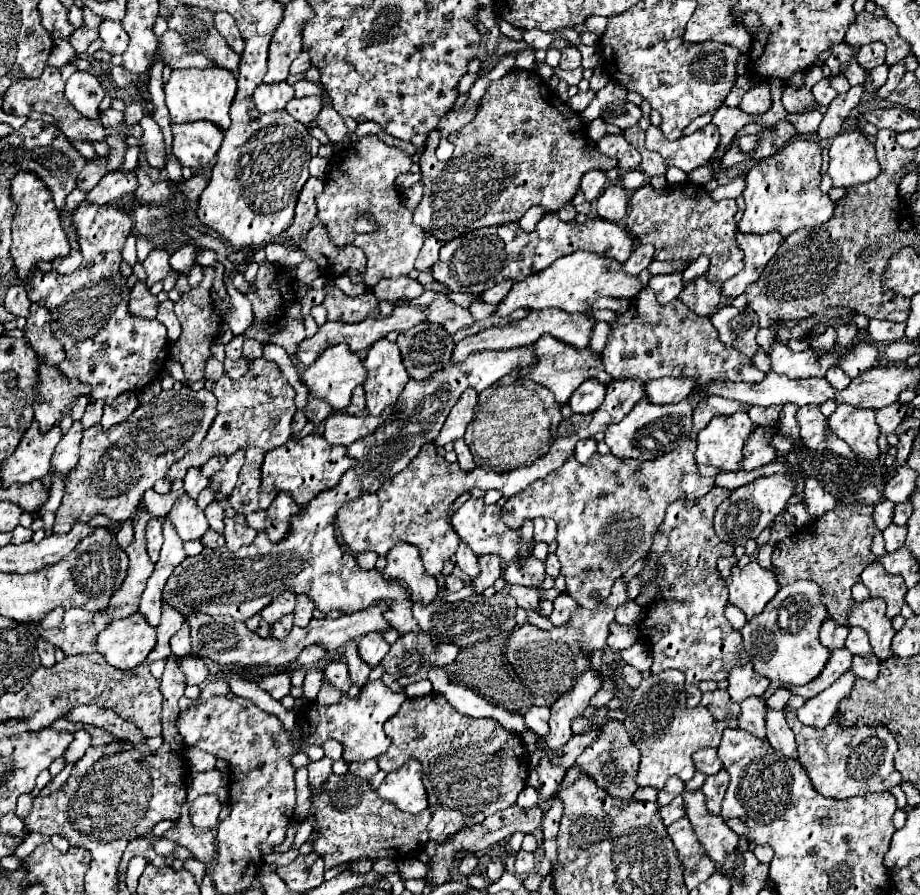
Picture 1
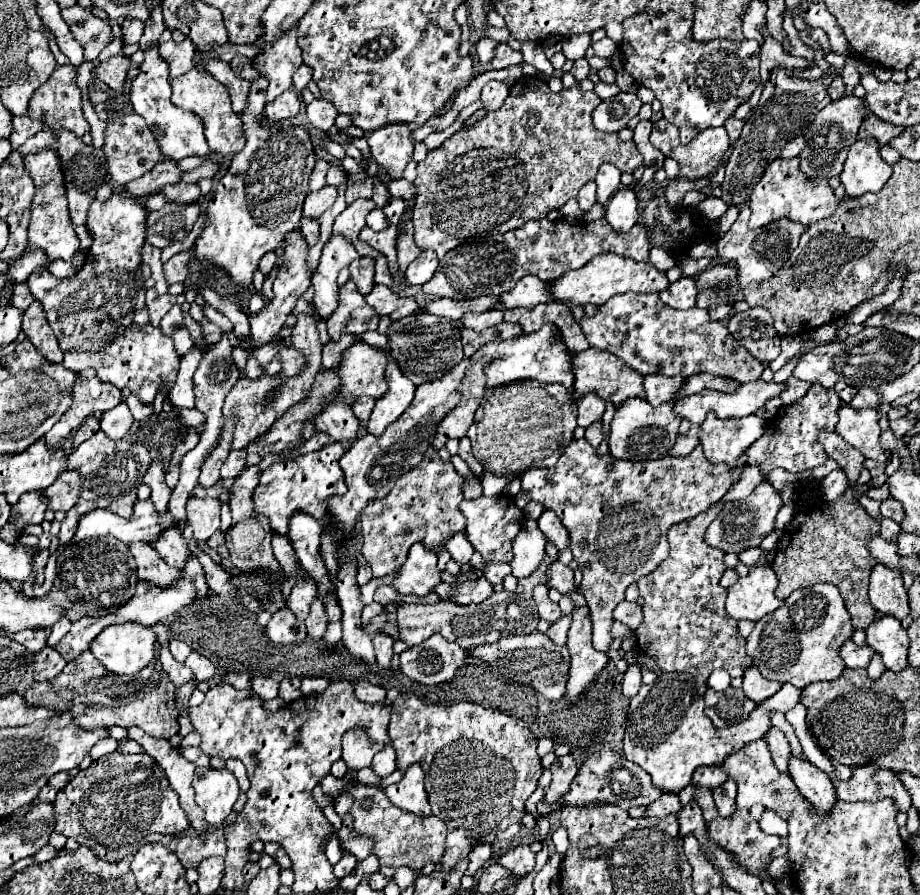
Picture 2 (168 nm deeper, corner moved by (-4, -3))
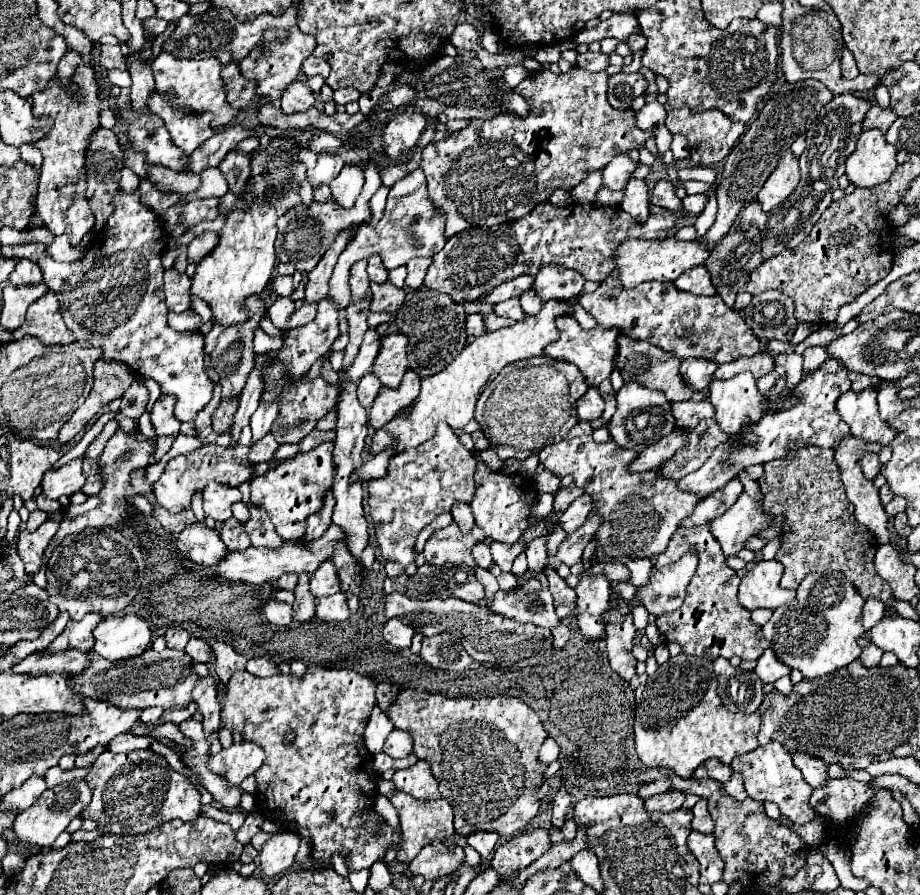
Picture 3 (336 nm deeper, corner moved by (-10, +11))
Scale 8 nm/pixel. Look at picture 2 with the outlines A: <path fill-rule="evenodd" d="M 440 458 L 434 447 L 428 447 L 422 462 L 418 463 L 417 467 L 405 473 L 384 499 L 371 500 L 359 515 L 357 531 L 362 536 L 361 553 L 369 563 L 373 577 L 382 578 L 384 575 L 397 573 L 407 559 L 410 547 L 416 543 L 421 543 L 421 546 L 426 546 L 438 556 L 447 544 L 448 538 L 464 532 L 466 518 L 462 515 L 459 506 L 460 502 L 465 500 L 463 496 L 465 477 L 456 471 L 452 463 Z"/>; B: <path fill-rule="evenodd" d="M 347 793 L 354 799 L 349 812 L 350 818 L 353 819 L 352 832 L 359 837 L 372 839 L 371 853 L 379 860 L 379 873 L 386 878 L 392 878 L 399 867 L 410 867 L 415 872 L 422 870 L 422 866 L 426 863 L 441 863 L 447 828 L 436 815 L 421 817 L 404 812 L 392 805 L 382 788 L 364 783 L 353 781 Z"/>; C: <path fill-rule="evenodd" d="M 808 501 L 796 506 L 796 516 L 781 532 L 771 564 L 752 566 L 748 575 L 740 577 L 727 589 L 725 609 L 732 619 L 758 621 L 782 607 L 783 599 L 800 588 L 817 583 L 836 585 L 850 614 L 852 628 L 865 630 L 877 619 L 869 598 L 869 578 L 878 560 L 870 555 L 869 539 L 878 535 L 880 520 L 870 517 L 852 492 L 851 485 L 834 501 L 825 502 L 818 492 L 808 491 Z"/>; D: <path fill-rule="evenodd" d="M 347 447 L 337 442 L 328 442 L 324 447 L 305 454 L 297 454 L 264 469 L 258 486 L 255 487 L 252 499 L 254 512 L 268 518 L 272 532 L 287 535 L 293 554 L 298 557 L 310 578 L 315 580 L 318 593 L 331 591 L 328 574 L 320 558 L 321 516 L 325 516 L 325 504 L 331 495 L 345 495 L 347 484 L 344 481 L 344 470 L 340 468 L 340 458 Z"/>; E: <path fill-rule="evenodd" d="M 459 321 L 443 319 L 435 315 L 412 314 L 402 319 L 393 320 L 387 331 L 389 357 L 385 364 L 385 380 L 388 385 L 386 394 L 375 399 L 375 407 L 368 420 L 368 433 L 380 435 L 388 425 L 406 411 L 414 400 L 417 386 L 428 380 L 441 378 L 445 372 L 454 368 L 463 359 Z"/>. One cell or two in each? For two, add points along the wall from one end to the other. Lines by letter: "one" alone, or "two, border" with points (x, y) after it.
A: one
B: one
C: two, border (771, 564), (770, 566), (778, 582), (774, 593), (782, 600)
D: two, border (319, 519), (310, 514), (295, 511), (289, 517), (287, 534)
E: two, border (389, 356), (391, 355), (395, 359), (401, 372), (417, 385)

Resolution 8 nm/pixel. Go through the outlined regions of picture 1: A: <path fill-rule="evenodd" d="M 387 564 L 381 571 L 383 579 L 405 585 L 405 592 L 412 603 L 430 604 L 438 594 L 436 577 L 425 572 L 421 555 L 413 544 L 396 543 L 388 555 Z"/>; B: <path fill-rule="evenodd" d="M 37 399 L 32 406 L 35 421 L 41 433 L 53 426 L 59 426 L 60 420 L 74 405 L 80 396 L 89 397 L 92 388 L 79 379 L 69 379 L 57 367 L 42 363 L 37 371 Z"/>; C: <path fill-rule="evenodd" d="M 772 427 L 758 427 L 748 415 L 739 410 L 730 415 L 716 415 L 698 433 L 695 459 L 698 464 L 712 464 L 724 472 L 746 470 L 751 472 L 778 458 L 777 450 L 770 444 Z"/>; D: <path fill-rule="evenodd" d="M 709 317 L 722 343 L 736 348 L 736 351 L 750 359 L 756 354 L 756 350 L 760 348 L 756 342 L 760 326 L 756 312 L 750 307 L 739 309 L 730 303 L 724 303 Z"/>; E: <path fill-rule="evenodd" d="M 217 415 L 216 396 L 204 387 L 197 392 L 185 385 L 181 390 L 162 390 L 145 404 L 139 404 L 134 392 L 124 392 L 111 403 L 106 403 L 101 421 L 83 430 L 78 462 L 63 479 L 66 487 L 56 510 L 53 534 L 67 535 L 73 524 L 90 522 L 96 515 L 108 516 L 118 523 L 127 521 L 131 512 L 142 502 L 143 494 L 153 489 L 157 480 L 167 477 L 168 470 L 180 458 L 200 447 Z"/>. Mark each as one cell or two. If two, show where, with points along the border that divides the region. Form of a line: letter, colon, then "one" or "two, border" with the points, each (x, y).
A: one
B: one
C: two, border (757, 426), (743, 445), (743, 457), (738, 464), (739, 469)
D: one
E: two, border (139, 404), (124, 421), (109, 428), (104, 428), (98, 423)

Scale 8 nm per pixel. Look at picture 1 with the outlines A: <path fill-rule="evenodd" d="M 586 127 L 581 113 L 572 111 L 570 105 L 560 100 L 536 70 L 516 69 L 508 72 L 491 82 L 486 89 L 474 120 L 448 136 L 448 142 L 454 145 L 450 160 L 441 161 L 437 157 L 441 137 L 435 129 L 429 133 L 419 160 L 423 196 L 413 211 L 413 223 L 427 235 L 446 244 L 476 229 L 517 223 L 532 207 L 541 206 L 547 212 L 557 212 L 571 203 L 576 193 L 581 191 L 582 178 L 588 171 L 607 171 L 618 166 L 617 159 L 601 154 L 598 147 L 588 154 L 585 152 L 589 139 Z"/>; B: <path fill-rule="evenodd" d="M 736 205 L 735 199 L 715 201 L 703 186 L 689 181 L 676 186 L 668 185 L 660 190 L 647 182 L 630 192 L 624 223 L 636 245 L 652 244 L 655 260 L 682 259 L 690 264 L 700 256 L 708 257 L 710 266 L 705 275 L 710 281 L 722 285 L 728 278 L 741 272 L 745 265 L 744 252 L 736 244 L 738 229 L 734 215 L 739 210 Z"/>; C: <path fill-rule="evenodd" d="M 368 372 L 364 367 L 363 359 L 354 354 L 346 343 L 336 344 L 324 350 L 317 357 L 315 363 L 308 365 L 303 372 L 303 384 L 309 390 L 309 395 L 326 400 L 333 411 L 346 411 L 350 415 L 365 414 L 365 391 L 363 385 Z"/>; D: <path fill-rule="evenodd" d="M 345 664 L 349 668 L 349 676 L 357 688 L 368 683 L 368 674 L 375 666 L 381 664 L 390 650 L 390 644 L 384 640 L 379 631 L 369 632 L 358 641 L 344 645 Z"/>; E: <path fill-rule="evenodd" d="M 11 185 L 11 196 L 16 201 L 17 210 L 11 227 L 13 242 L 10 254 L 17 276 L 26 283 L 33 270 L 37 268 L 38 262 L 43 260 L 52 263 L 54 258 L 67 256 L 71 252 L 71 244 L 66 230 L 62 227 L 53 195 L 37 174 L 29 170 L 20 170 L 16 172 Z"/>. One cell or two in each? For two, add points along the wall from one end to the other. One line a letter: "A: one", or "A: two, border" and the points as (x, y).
A: one
B: one
C: two, border (362, 386), (359, 385), (352, 392), (350, 402), (345, 410)
D: two, border (358, 641), (356, 643), (356, 651), (359, 657), (372, 667)
E: one

